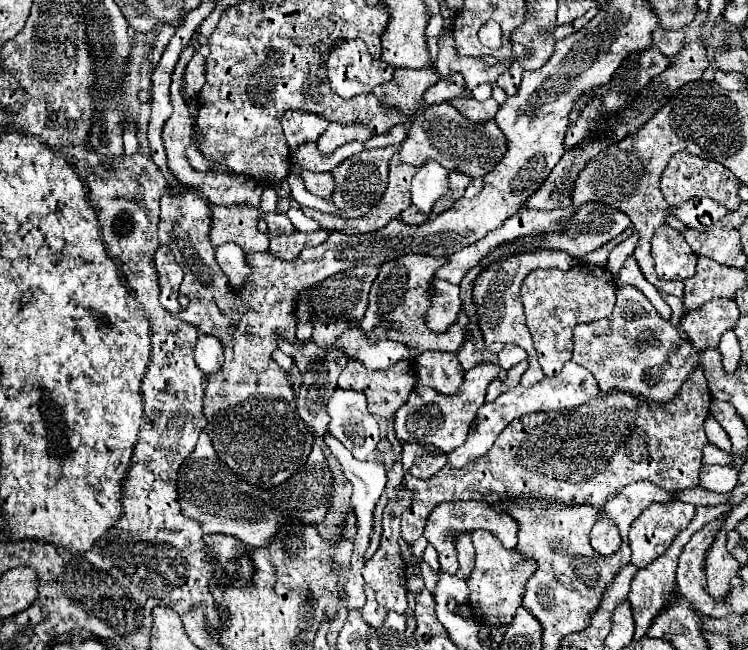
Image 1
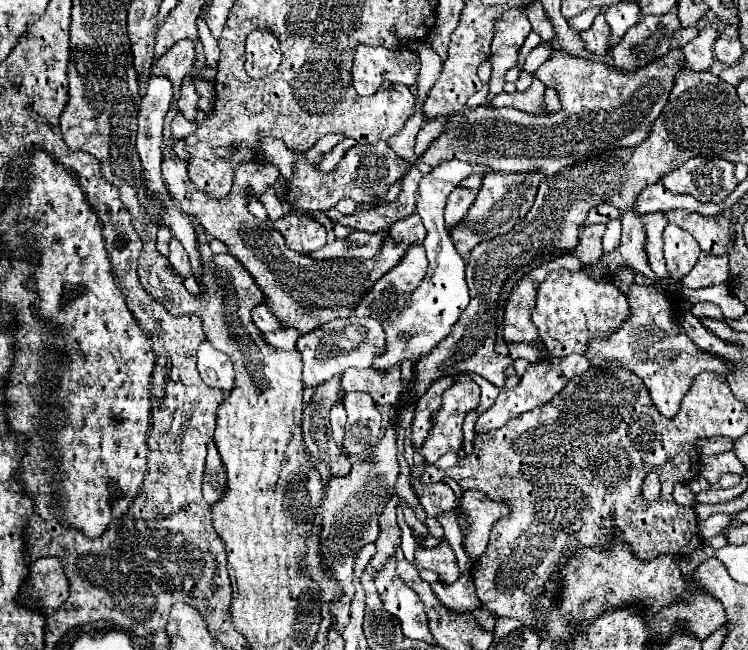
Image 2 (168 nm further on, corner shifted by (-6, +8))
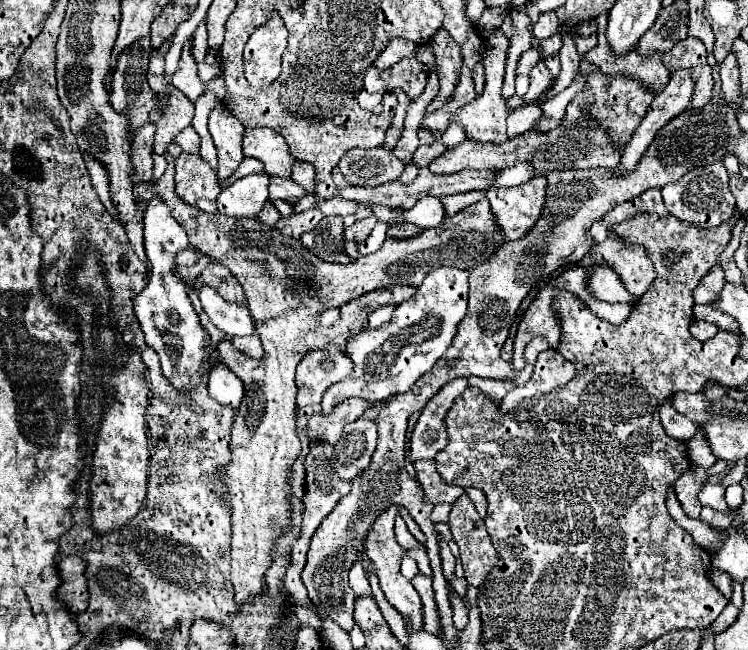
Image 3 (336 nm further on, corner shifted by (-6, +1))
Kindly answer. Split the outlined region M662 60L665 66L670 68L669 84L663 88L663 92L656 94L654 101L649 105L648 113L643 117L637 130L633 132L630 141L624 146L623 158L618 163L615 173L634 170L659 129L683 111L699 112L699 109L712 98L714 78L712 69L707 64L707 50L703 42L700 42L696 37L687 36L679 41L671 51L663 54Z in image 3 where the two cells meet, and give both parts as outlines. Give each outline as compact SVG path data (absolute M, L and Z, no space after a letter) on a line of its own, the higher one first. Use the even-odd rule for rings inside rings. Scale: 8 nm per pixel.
M687 36L671 51L663 54L662 60L665 66L670 68L671 73L679 68L690 71L696 85L688 110L699 112L699 109L711 100L714 86L712 69L707 64L707 50L704 43L696 37Z
M686 68L676 69L670 74L669 84L663 88L663 92L656 94L654 101L649 105L648 113L643 117L637 130L633 132L630 141L624 146L623 158L618 163L615 173L634 170L634 167L639 164L639 160L641 160L643 153L649 148L659 129L665 126L670 119L676 117L676 115L680 115L683 111L688 110L694 95L695 85L693 76L691 76L690 71L686 70Z

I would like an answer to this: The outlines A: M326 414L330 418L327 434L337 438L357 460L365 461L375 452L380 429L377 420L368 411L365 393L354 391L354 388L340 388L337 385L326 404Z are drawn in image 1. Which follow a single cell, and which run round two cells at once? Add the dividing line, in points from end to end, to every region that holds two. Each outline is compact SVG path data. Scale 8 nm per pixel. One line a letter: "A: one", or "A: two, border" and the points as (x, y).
A: one

